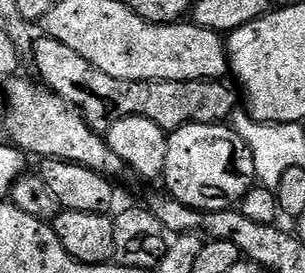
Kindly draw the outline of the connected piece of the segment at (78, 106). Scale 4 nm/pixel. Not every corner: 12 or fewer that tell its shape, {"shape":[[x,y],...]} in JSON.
{"shape":[[48,37],[31,58],[40,82],[98,133],[132,115],[166,133],[224,124],[221,81],[107,77]]}

